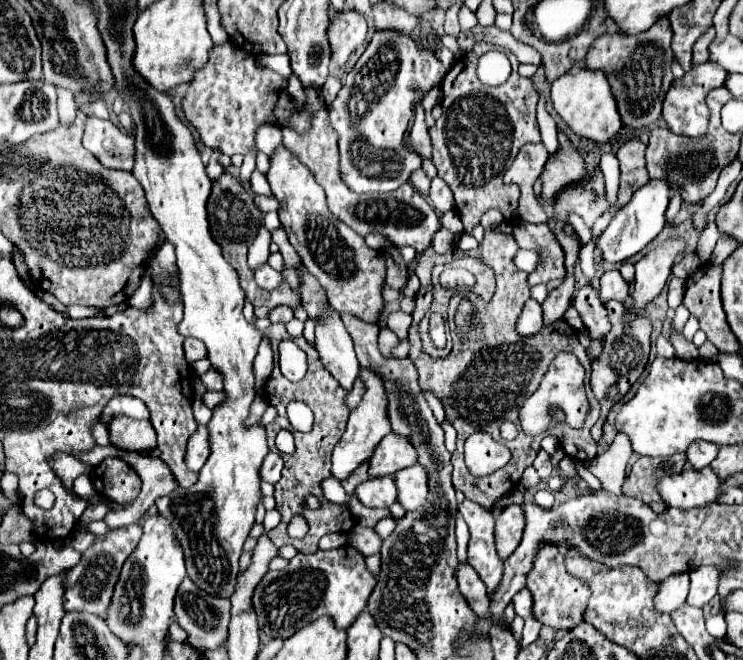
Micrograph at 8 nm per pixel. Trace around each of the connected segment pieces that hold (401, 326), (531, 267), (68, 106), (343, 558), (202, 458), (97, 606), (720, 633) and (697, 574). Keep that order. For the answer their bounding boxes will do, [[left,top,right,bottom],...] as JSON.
[[387,311,412,341],[515,249,539,273],[57,87,77,125],[253,545,377,639],[185,425,211,471],[63,523,141,619],[705,612,726,639],[687,567,725,607]]

